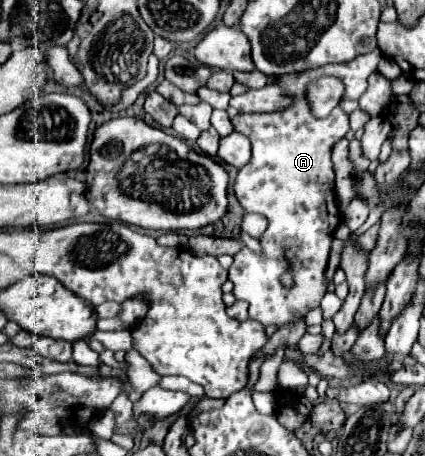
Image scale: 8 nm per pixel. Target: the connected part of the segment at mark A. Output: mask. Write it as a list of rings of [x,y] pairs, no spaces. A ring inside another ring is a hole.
[[[373,50],[351,62],[327,64],[299,74],[281,76],[277,78],[277,84],[285,86],[287,94],[293,94],[293,106],[279,112],[237,114],[231,118],[233,128],[245,134],[253,146],[249,164],[239,170],[235,180],[235,194],[245,212],[263,214],[269,220],[269,228],[261,236],[263,254],[241,248],[233,256],[229,280],[235,284],[235,298],[249,302],[249,318],[263,326],[283,326],[319,306],[327,288],[323,274],[329,260],[331,234],[341,222],[333,190],[335,174],[331,148],[349,132],[349,116],[341,108],[335,108],[327,118],[315,118],[305,98],[307,86],[323,74],[343,74],[343,98],[359,98],[367,88],[369,74],[377,70],[379,60],[381,52]],[[287,268],[295,270],[293,288],[283,288],[281,284],[281,274]]]

